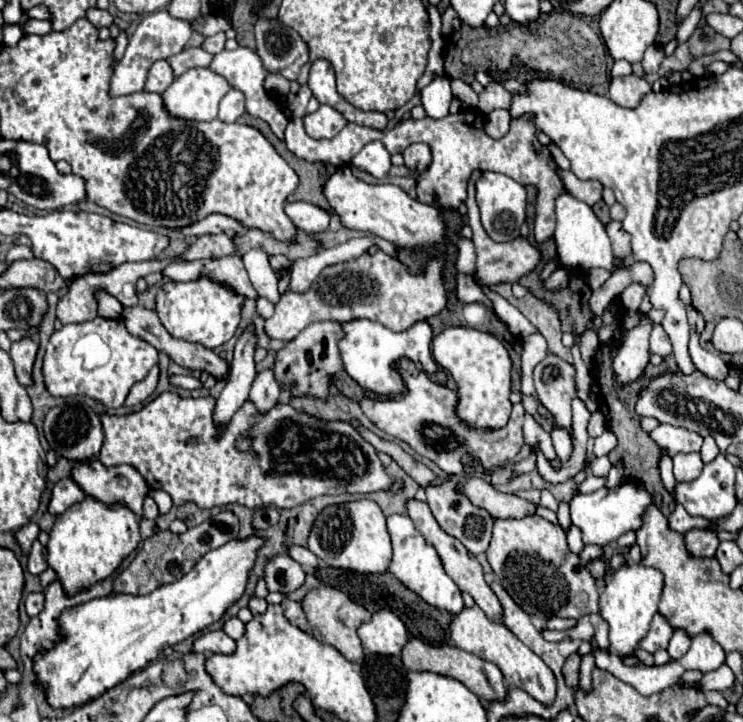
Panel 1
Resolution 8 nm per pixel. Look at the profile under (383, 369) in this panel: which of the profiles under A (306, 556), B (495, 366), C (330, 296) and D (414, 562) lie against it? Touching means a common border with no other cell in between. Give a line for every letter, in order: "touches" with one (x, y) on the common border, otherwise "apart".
A: apart
B: touches (432, 352)
C: touches (384, 325)
D: apart

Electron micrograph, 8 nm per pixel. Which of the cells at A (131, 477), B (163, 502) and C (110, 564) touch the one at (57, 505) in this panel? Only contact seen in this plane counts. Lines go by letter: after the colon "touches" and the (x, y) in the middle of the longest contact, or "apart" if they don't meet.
A: touches (78, 486)
B: apart
C: touches (72, 505)

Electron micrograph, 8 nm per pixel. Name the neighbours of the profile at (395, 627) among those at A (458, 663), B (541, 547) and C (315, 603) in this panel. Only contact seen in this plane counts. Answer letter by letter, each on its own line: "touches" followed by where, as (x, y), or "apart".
A: touches (404, 645)
B: apart
C: touches (359, 636)

